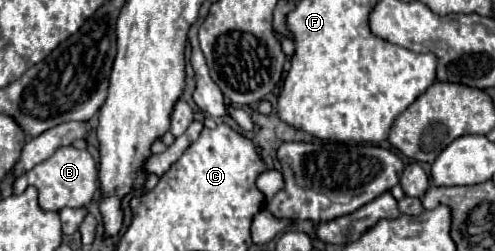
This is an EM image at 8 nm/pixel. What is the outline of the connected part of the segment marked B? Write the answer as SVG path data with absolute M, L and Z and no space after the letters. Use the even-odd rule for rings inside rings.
M60 147L50 159L38 163L26 173L28 183L38 189L38 205L42 211L60 211L62 207L84 207L92 201L98 189L98 169L88 151Z

